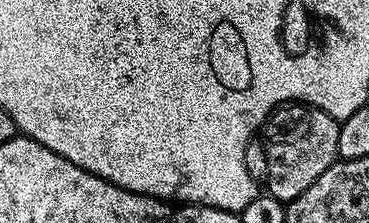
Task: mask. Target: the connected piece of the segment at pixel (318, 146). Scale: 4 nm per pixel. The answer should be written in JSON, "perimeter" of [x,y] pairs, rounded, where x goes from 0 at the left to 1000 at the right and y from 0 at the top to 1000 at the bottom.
{"perimeter":[[[816,457],[767,466],[743,489],[705,592],[715,673],[726,691],[726,798],[715,825],[729,874],[783,906],[813,888],[889,744],[916,713],[916,561],[878,493]]]}

